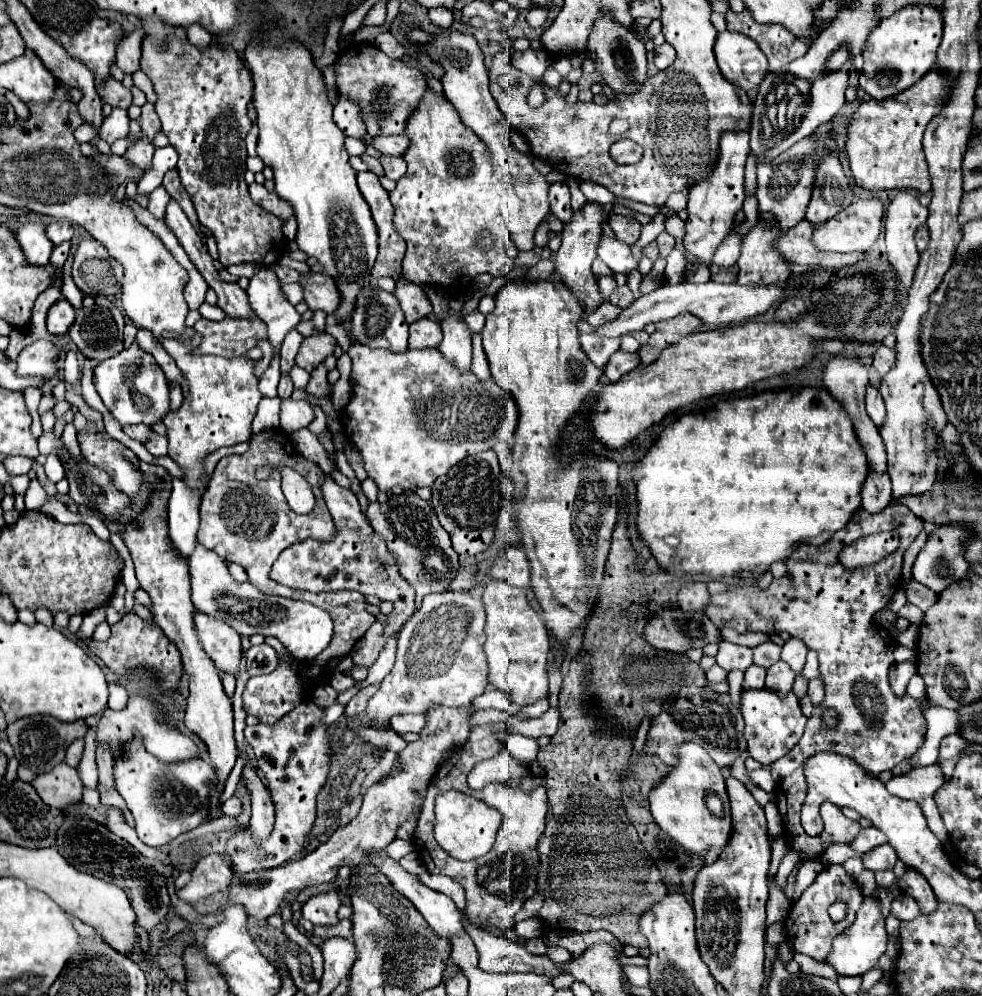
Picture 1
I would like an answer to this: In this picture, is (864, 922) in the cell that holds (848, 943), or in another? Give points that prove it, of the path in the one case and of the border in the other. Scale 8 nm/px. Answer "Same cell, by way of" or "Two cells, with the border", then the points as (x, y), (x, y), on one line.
Same cell, by way of (858, 934)

